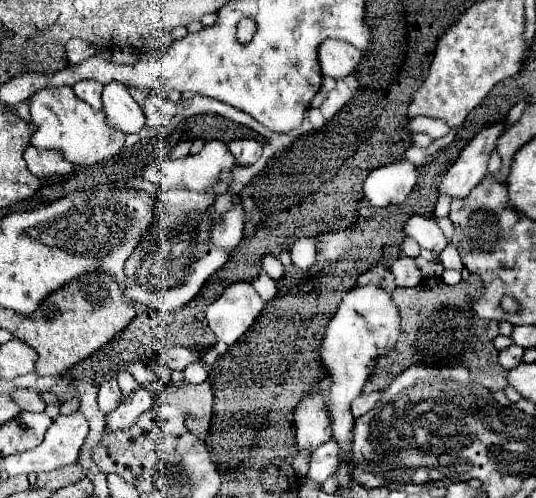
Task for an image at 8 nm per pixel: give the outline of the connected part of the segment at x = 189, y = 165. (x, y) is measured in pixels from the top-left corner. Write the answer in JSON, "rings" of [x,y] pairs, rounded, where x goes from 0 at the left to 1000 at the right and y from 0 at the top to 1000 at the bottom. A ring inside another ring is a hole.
{"rings":[[[382,287],[382,295],[368,311],[349,311],[338,319],[315,319],[297,315],[285,327],[267,335],[267,355],[282,367],[289,367],[297,380],[360,380],[360,384],[386,384],[397,380],[397,371],[409,363],[409,343],[435,339],[435,311],[427,299],[412,287]]]}

